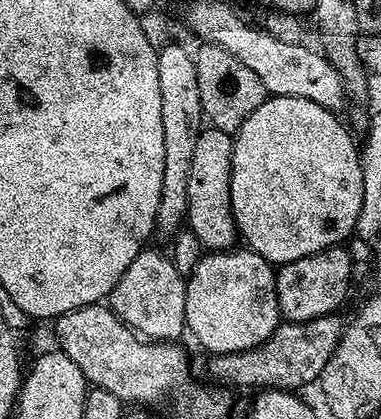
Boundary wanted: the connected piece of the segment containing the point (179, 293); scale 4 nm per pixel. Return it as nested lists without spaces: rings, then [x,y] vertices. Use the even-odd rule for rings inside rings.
[[[144,248],[133,260],[133,264],[129,264],[129,268],[125,268],[121,280],[117,280],[117,284],[110,292],[109,305],[111,311],[126,326],[130,326],[136,334],[148,340],[175,340],[180,337],[179,333],[184,333],[187,324],[185,320],[187,283],[181,276],[181,272],[177,272],[177,268],[173,268],[170,257],[164,251],[162,254],[159,250],[151,249]]]

